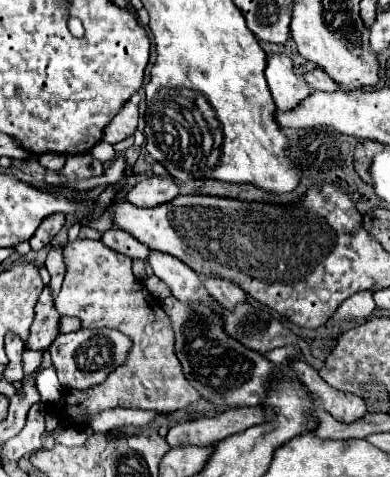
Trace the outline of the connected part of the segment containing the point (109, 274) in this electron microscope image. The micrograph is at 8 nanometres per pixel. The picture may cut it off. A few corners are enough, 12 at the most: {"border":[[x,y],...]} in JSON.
{"border":[[102,240],[64,248],[56,310],[134,340],[126,366],[60,400],[72,424],[200,400],[160,302]]}

